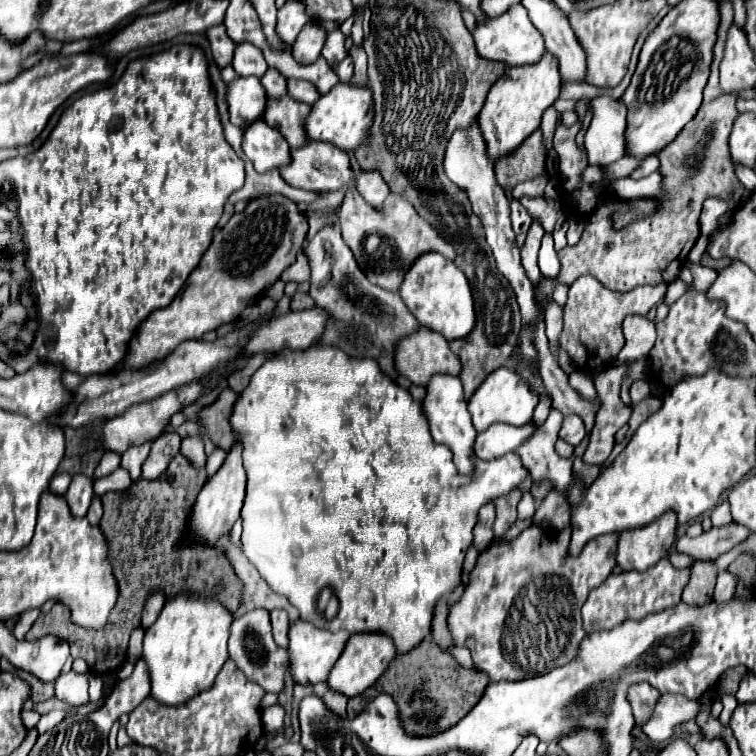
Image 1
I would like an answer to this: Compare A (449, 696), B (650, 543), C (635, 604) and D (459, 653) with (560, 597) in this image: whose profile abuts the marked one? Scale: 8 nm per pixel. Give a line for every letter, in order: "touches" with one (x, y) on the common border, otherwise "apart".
A: touches (484, 672)
B: touches (615, 550)
C: touches (586, 599)
D: touches (468, 650)

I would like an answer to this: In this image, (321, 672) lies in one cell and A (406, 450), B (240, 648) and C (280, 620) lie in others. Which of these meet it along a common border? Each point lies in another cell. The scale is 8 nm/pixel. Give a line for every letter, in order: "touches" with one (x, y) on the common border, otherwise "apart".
A: touches (324, 628)
B: touches (289, 659)
C: touches (288, 637)

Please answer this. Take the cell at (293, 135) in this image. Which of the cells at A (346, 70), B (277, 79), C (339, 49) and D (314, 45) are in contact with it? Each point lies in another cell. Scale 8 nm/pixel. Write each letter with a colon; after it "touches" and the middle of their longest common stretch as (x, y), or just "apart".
A: apart
B: touches (277, 98)
C: apart
D: apart

